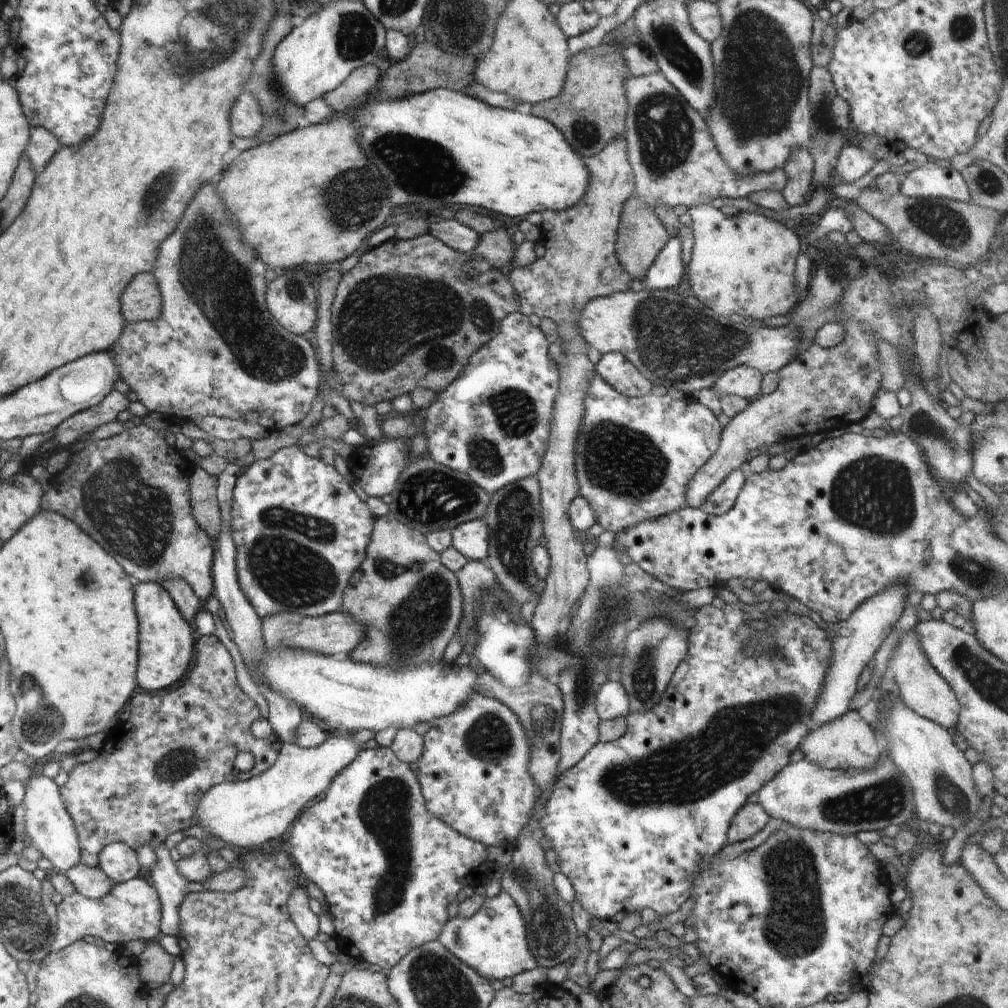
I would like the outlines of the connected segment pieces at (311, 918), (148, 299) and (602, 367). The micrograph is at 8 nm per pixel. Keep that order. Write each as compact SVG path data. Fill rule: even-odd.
M299 886L293 888L287 902L290 918L307 941L314 939L319 931L318 915L312 913L308 902L307 892Z
M152 273L135 275L122 294L122 311L128 323L153 321L163 308L162 292Z
M621 352L604 353L595 364L595 372L629 397L643 397L653 386Z

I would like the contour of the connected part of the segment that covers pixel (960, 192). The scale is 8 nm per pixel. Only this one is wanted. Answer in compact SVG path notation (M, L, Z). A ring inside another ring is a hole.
M933 163L920 165L900 180L900 192L909 197L938 197L969 202L969 190L961 172Z

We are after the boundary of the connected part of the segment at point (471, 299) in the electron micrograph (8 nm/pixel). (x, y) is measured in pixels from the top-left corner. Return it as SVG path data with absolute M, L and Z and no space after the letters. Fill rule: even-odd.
M430 233L417 236L410 240L400 240L392 238L382 243L378 248L372 247L360 262L351 270L342 275L340 283L337 285L336 296L330 307L332 321L333 338L333 372L339 383L339 394L348 402L357 400L366 406L374 406L383 400L392 401L398 395L412 392L416 387L430 388L432 392L441 393L453 380L462 374L464 367L468 364L471 354L474 354L480 347L488 344L501 329L501 320L510 313L518 313L521 307L519 296L514 290L512 283L504 277L501 271L491 268L479 276L471 276L464 271L464 264L471 255L454 250L440 239ZM432 342L432 358L428 358L428 344Z

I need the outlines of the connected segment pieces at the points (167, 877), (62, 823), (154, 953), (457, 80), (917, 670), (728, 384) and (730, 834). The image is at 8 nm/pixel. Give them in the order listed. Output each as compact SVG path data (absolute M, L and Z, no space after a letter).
M165 846L156 847L154 851L157 856L157 862L153 868L150 868L148 880L156 889L160 902L162 903L160 930L162 935L168 934L175 936L179 929L180 905L182 904L183 898L186 898L186 895L191 892L188 889L190 881L178 870L178 863L170 857L169 850Z
M34 768L25 784L23 805L25 808L25 834L34 848L38 849L44 858L50 862L52 870L65 873L82 860L74 821L63 803L62 792L54 779L42 774Z
M158 940L146 943L144 951L136 962L142 980L150 990L169 987L174 957L162 948Z
M422 42L418 46L413 46L403 61L396 61L381 74L381 84L379 85L382 89L381 96L397 99L438 87L469 92L475 81L474 70L478 61L479 59L473 56L453 55L430 42Z
M915 630L910 631L894 651L889 660L888 675L890 681L901 692L901 698L906 707L918 716L934 721L945 729L957 726L959 717L959 702L950 685L936 672L928 662L919 645Z
M737 366L723 372L716 379L713 390L720 395L734 395L750 401L762 394L762 379L763 374L754 367Z
M745 803L733 816L727 830L727 842L734 844L734 842L748 840L764 828L769 817L760 803Z

